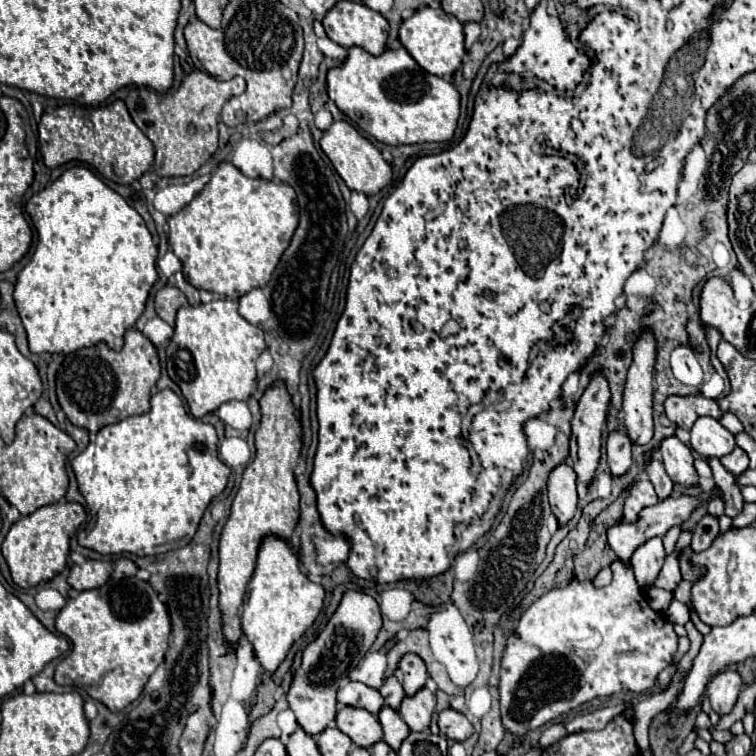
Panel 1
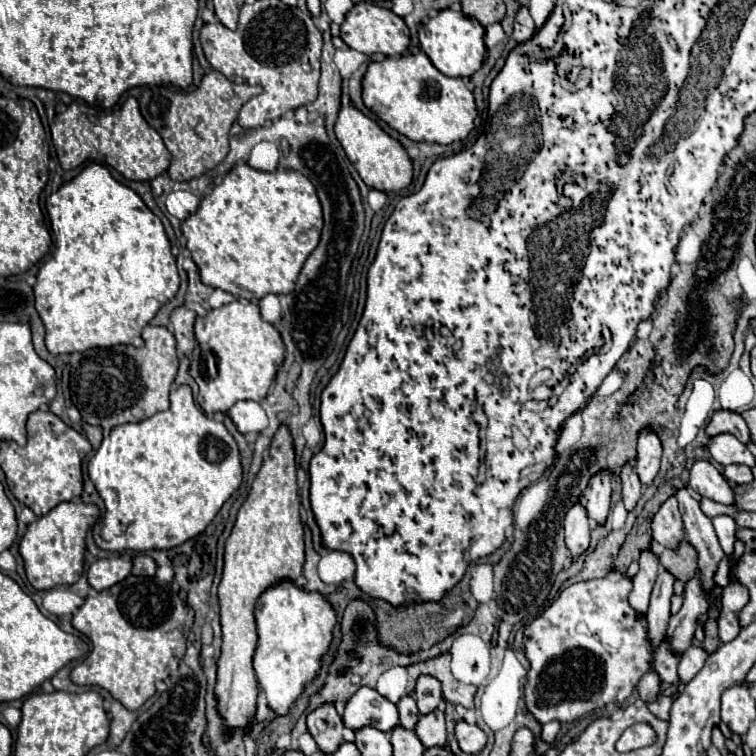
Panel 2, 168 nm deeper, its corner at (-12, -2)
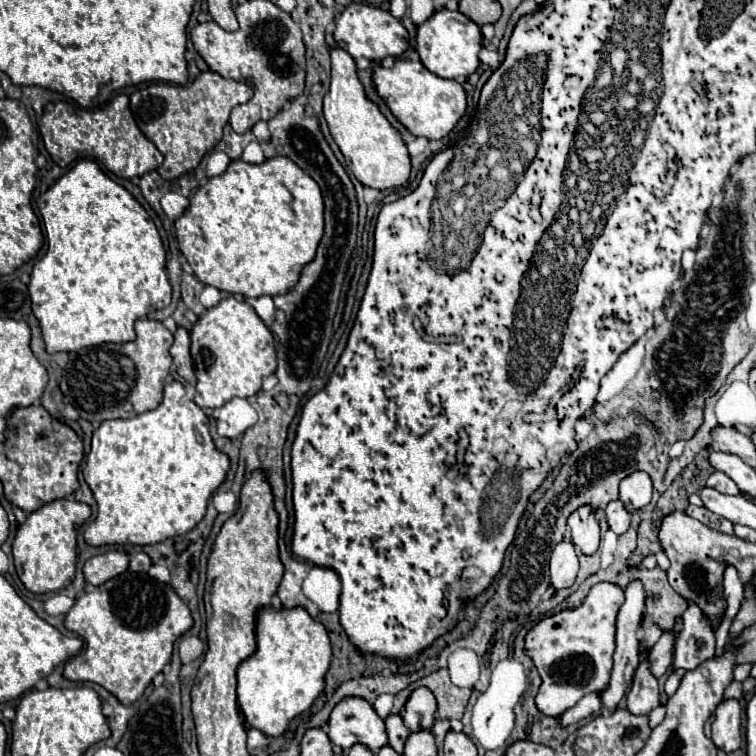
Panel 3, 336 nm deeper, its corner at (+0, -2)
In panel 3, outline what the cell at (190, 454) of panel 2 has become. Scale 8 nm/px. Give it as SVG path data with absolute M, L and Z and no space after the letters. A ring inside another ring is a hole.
M180 381L164 387L162 403L130 419L104 421L92 435L92 449L84 463L84 479L98 503L98 517L88 523L84 539L88 545L152 545L164 539L184 535L206 515L206 507L214 491L222 485L230 461L218 453L208 433L206 413L188 397Z

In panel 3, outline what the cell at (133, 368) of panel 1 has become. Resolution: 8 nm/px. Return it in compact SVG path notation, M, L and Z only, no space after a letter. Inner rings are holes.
M146 317L138 319L134 327L136 327L134 341L122 345L106 343L72 353L62 373L60 389L66 401L80 413L82 419L88 419L94 425L108 419L120 419L122 411L138 415L156 409L162 401L164 381L172 365L172 357L168 351L174 343L174 335L160 321L152 321Z

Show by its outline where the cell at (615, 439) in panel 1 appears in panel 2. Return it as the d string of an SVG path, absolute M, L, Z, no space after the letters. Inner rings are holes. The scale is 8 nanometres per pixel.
M630 461L622 467L620 479L622 479L622 499L624 499L626 509L630 511L642 495L642 481L640 481L640 477L634 471L634 465Z

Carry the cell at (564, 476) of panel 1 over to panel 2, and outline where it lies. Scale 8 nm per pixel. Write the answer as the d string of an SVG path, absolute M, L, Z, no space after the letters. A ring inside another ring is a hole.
M580 501L568 509L564 529L566 529L566 545L572 557L582 555L590 545L590 519Z

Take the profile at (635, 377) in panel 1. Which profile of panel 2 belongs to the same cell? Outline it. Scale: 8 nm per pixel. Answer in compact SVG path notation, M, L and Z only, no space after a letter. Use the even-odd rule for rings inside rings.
M642 427L638 431L638 455L634 469L640 475L642 485L650 485L660 469L660 455L662 455L662 443L658 433L652 427Z

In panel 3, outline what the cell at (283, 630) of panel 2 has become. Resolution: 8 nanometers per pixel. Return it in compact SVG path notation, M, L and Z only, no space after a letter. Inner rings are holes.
M262 609L256 637L256 653L238 667L236 701L246 729L258 729L264 737L280 737L292 719L308 711L322 693L332 647L324 625L314 621L304 609Z

